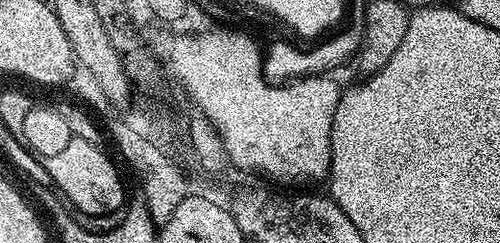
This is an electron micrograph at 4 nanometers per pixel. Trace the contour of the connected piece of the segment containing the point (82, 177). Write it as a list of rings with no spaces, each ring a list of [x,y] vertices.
[[[73,137],[54,157],[42,160],[46,173],[52,178],[52,187],[60,190],[81,215],[111,215],[125,206],[124,183],[120,171],[103,151],[100,143]]]

